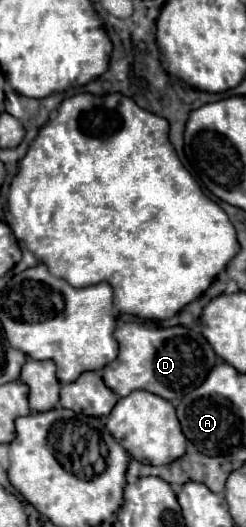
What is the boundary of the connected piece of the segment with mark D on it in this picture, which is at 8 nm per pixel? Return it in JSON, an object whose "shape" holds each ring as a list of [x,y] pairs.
{"shape":[[[125,323],[115,331],[115,339],[119,343],[119,355],[103,369],[103,381],[119,397],[127,397],[131,391],[145,389],[167,401],[181,399],[197,389],[215,365],[215,355],[209,343],[185,327],[149,329],[141,323]]]}

